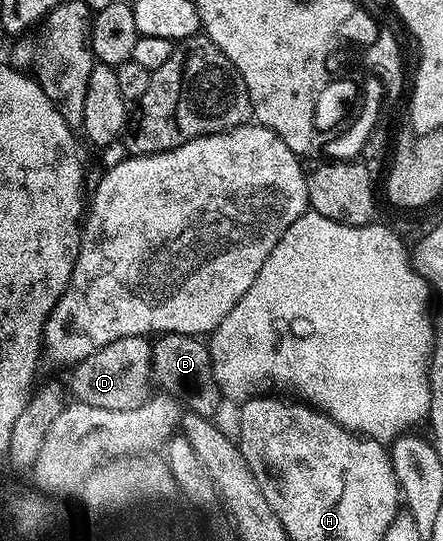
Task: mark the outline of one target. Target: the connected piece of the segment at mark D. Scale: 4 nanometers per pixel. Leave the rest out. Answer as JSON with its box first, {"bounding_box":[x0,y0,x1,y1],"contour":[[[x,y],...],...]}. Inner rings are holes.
{"bounding_box":[69,336,153,410],"contour":[[[126,336],[125,338],[117,338],[117,342],[109,342],[109,346],[101,346],[101,350],[97,350],[93,354],[89,354],[89,358],[85,358],[80,364],[74,365],[71,376],[71,388],[69,384],[69,392],[71,392],[76,401],[81,404],[88,404],[89,406],[97,406],[100,410],[137,410],[140,408],[148,396],[153,392],[153,369],[151,367],[151,345],[152,341],[147,336]]]}

